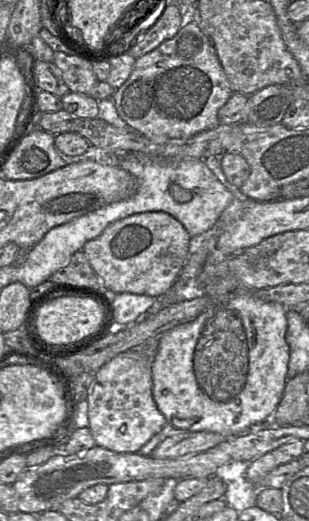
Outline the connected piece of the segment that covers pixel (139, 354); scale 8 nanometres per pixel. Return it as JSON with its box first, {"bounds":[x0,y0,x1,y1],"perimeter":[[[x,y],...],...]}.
{"bounds":[81,348,167,453],"perimeter":[[[141,348],[122,352],[94,373],[94,383],[85,402],[81,402],[81,415],[90,428],[96,444],[119,453],[139,453],[140,449],[167,423],[153,398],[152,360]]]}

